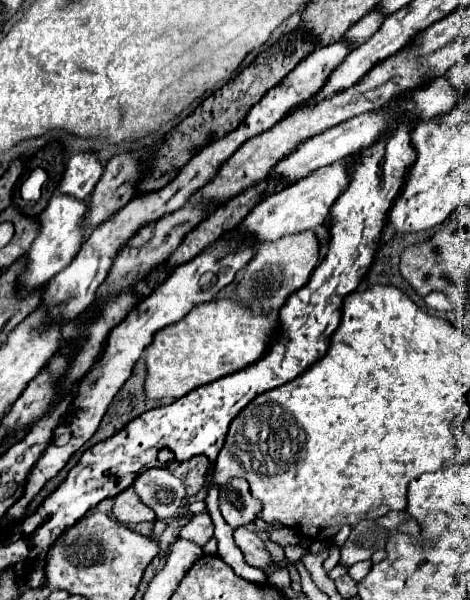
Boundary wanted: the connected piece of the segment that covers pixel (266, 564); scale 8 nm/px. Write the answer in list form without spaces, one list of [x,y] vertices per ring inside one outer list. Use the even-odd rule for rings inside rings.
[[[236,527],[234,529],[234,543],[240,547],[246,563],[260,567],[266,575],[270,575],[274,571],[272,559],[268,555],[268,551],[264,549],[262,539],[254,531],[250,531],[248,527]]]

